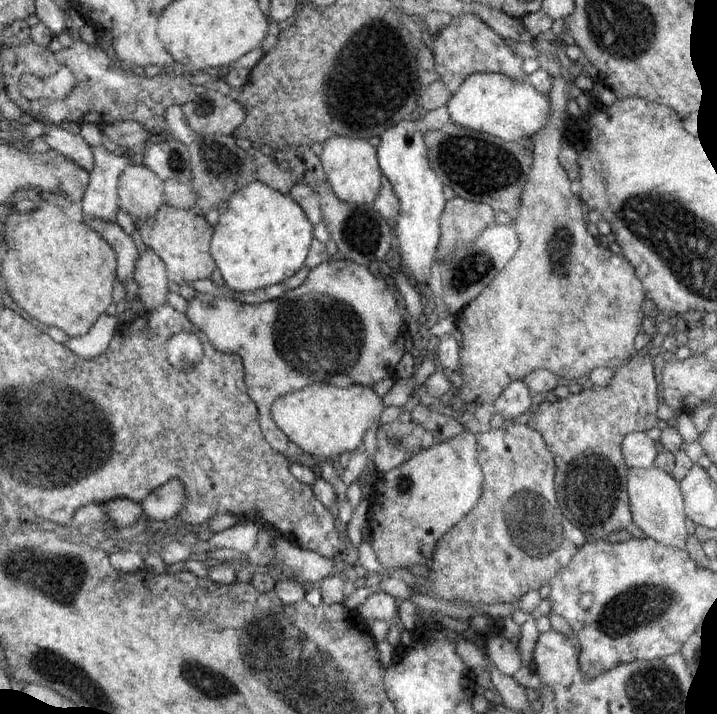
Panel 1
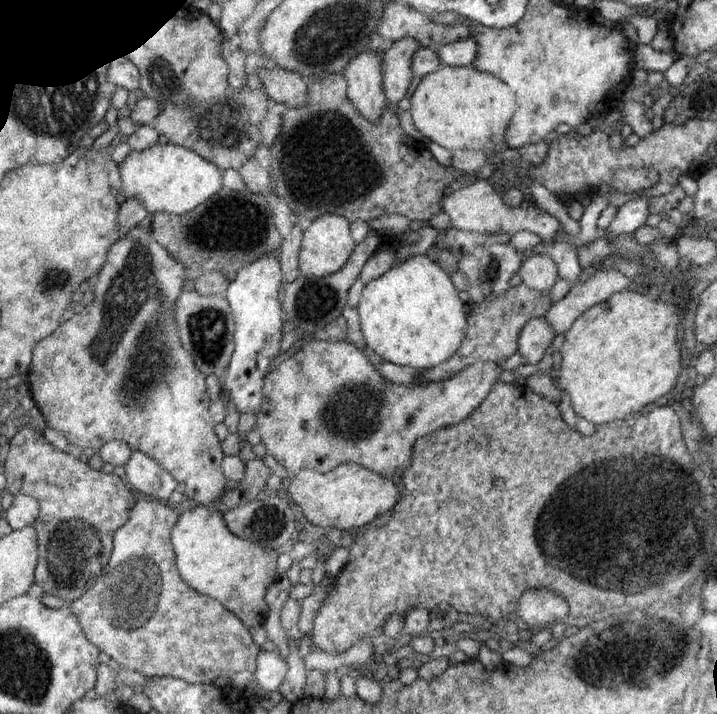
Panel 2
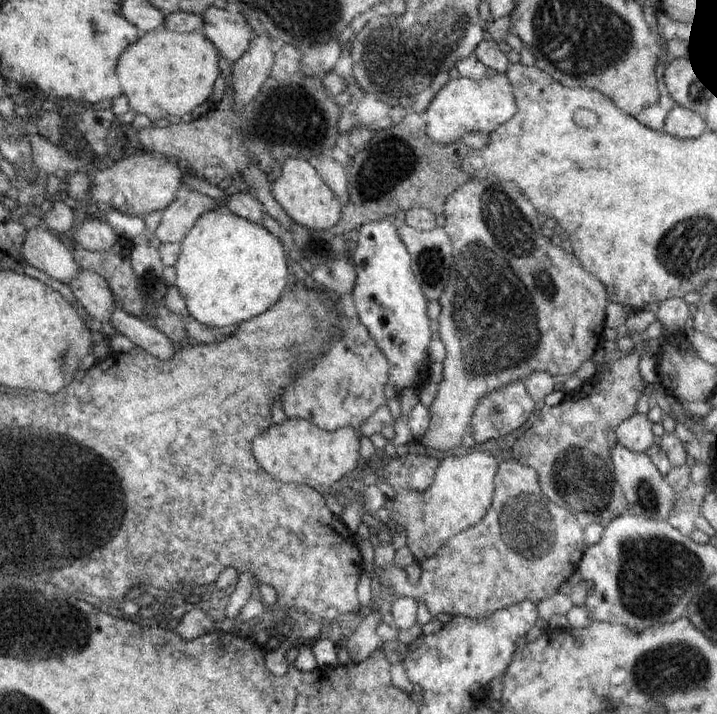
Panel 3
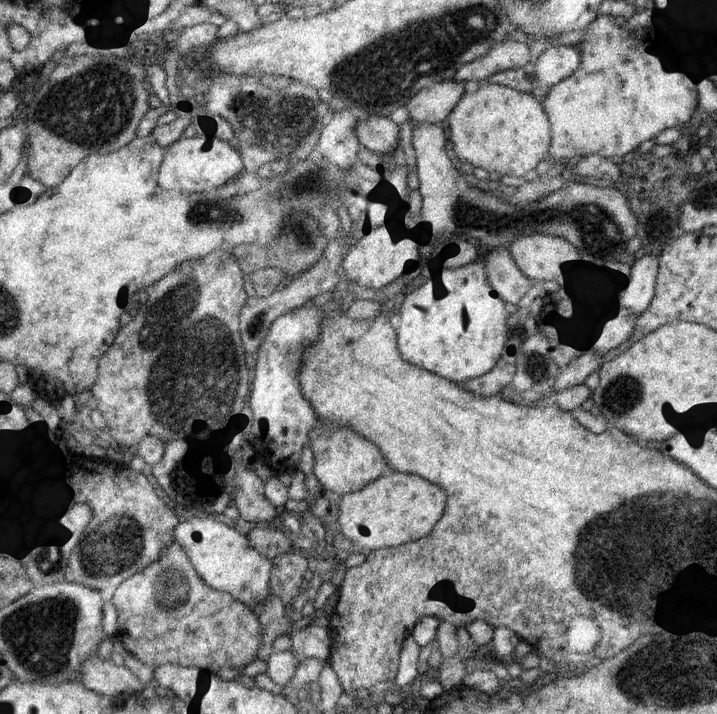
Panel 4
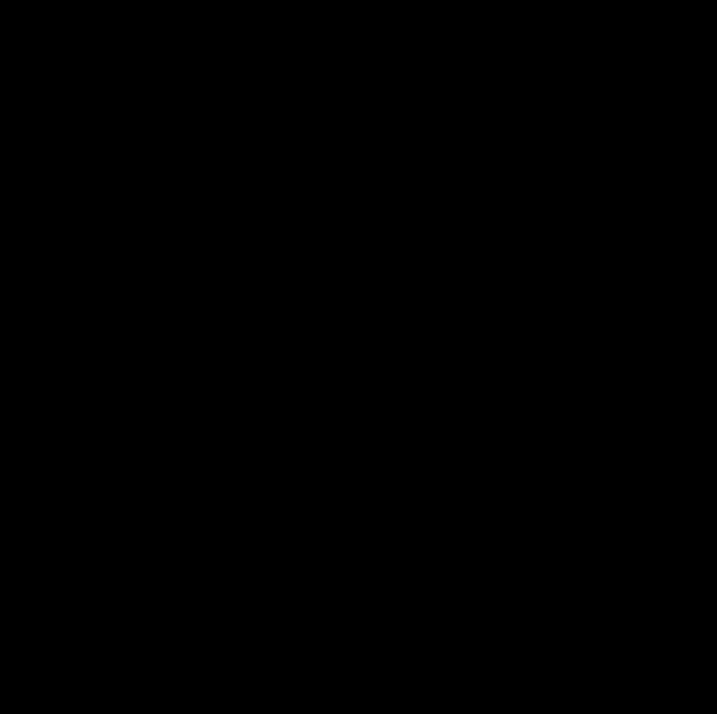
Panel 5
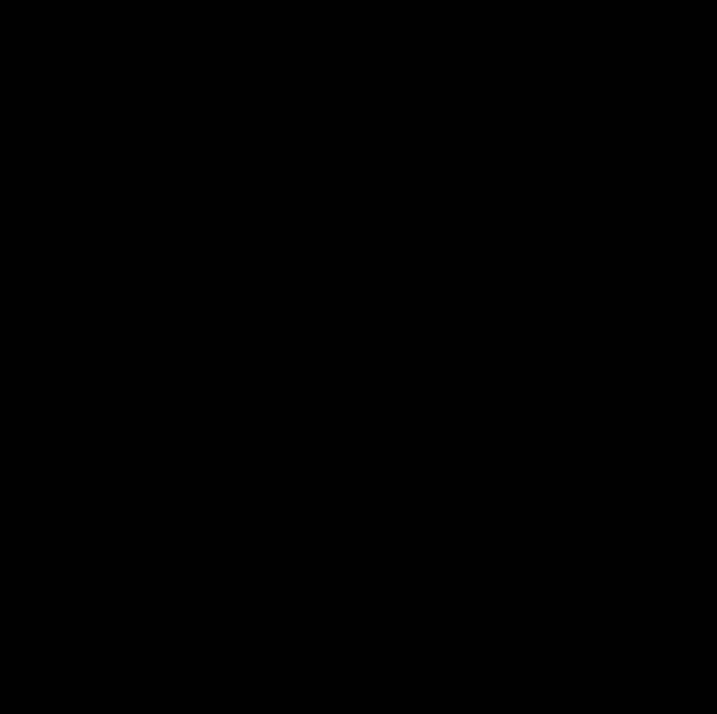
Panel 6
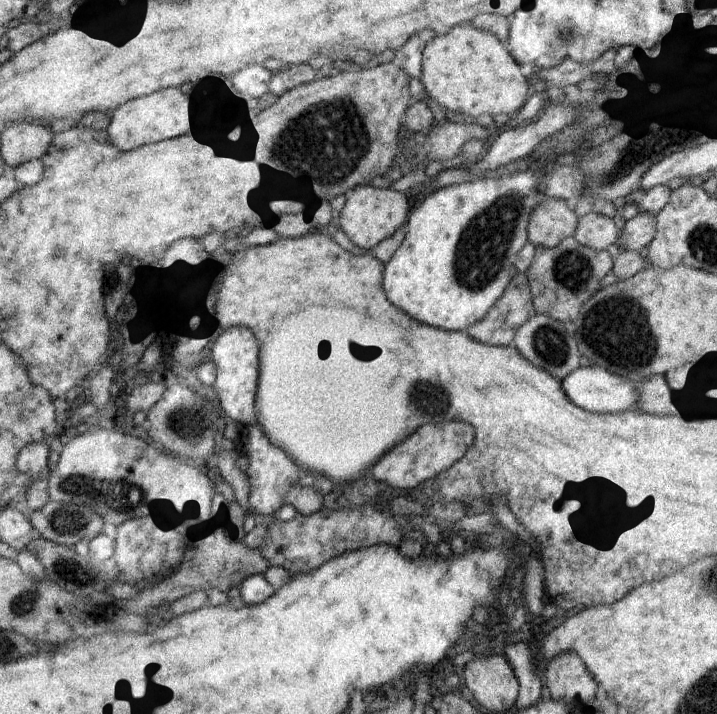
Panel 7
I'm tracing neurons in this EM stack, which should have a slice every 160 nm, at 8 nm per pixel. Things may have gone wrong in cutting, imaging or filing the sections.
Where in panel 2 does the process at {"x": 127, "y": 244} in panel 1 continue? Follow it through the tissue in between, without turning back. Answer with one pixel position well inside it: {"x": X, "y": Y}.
{"x": 594, "y": 288}

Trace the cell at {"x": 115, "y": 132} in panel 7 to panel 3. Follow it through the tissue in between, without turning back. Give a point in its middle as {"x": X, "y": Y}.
{"x": 462, "y": 106}

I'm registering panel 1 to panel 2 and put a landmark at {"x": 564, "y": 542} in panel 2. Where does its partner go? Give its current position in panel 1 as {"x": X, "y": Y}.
{"x": 96, "y": 453}

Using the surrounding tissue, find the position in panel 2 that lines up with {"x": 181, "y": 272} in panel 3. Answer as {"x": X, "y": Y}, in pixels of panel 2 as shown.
{"x": 463, "y": 308}

